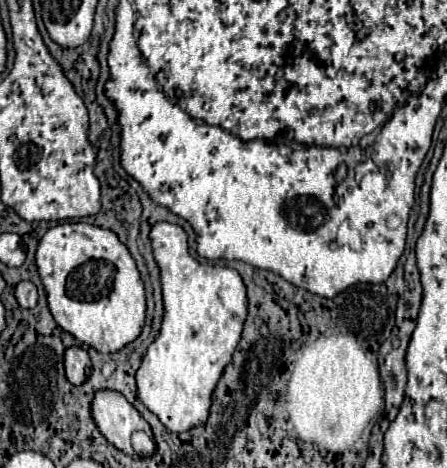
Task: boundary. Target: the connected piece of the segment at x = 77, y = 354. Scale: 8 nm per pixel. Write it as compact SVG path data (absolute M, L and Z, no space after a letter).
M71 346L65 350L63 356L67 380L71 384L83 384L87 380L87 370L89 370L89 354L81 346Z

